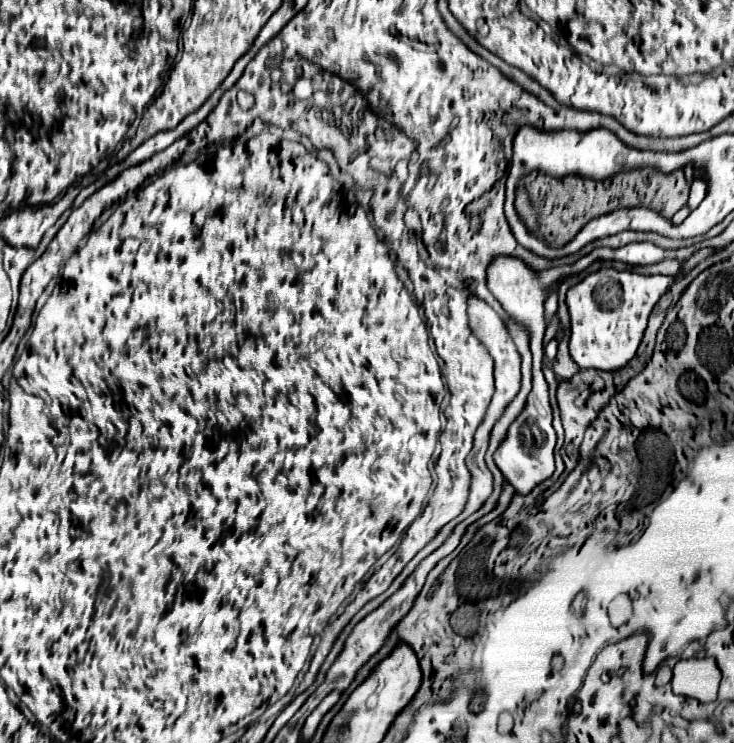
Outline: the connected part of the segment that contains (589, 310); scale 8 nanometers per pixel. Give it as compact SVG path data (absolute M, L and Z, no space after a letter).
M603 268L573 286L567 294L573 330L569 344L573 362L579 368L595 368L603 372L621 370L627 366L637 354L653 306L667 292L671 282L673 278L669 276L641 276Z

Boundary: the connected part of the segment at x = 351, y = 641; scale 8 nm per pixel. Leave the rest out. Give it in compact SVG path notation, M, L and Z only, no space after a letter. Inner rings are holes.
M435 552L433 556L429 556L429 558L421 564L421 568L417 570L417 574L413 574L413 576L407 580L407 584L401 588L401 592L395 592L381 608L377 608L377 610L369 616L369 620L361 620L353 628L351 636L347 638L344 648L339 654L345 656L345 664L333 664L333 666L331 666L331 670L329 670L329 680L327 680L327 684L321 686L319 692L327 694L327 692L333 692L335 688L339 688L339 690L343 692L343 690L347 690L347 688L351 686L351 682L353 682L353 678L357 676L357 672L383 648L383 644L387 642L391 630L393 630L393 628L407 616L407 612L413 608L415 598L417 598L417 594L421 592L427 574L435 568L435 564L437 564L439 560L443 560L443 554L437 554L437 552ZM325 688L329 688L329 690L325 690Z

